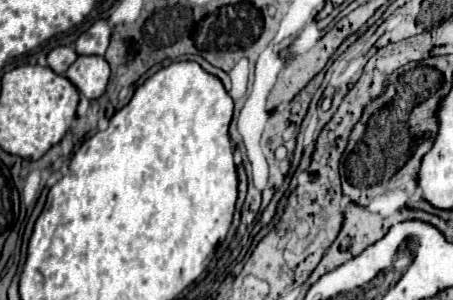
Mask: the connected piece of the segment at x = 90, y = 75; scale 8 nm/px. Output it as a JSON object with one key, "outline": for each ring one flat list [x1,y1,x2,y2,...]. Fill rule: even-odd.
{"outline":[[78,56,78,60,66,70,66,76,80,90,80,94,94,100,106,90,110,66,104,56]]}

